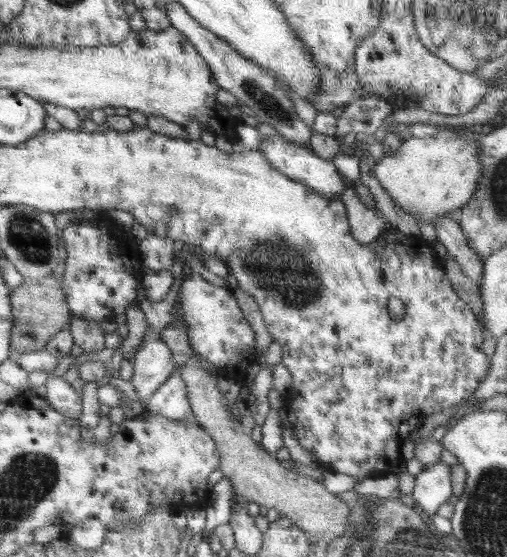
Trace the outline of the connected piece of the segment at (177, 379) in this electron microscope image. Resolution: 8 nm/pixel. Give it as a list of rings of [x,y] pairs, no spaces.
[[[177,371],[166,383],[157,388],[154,395],[146,402],[146,409],[151,415],[165,416],[170,419],[192,419],[186,384]]]

